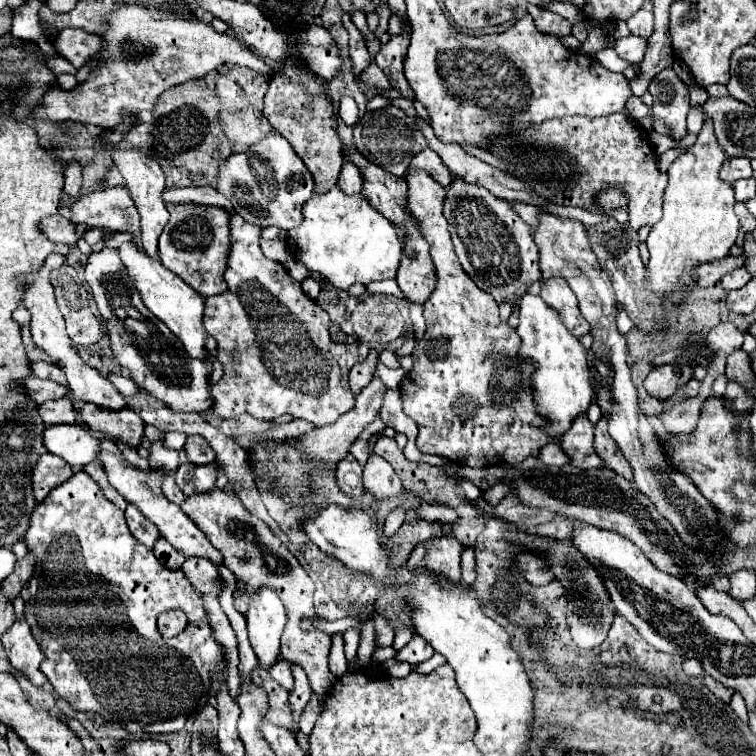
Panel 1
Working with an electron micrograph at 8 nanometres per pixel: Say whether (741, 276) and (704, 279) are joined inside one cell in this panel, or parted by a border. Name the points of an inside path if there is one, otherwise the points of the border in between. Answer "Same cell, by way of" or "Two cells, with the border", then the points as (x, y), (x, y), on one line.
Two cells, with the border (719, 282), (723, 275), (726, 275), (727, 273), (730, 273), (731, 271), (738, 269), (739, 267), (746, 266)

